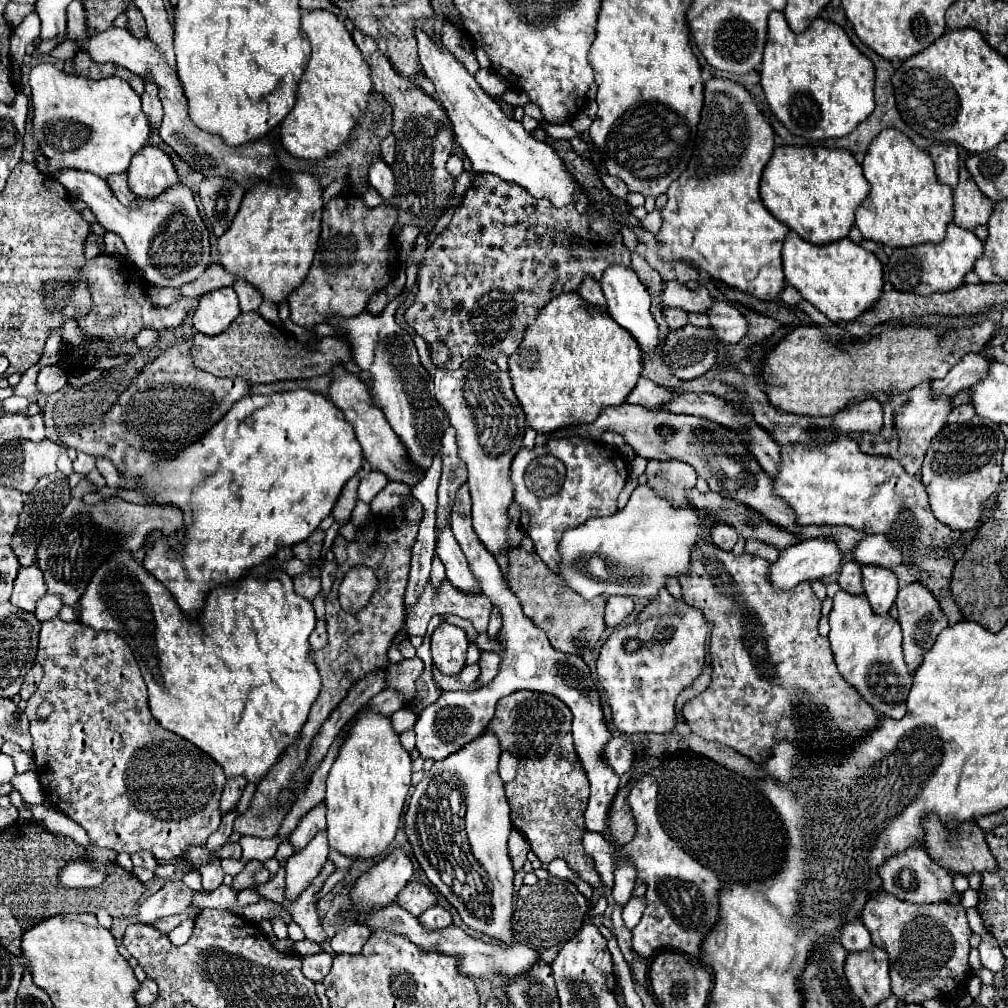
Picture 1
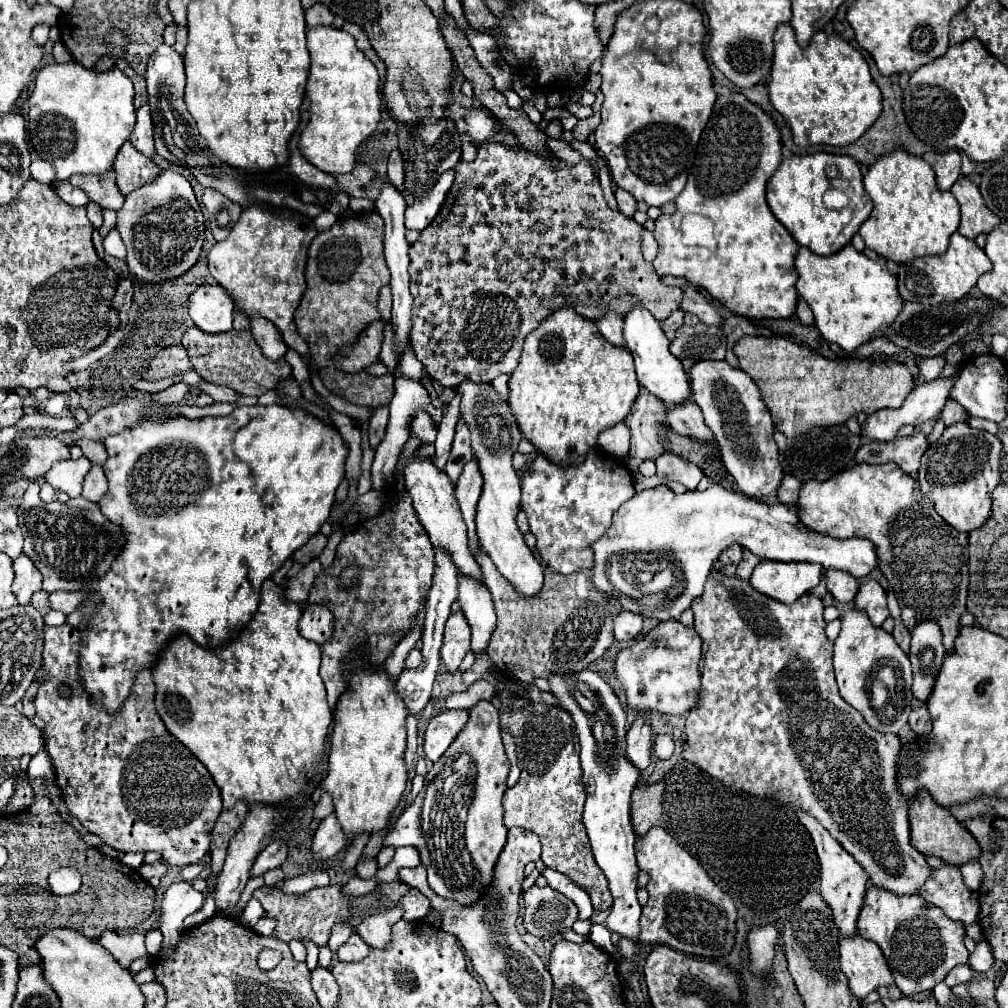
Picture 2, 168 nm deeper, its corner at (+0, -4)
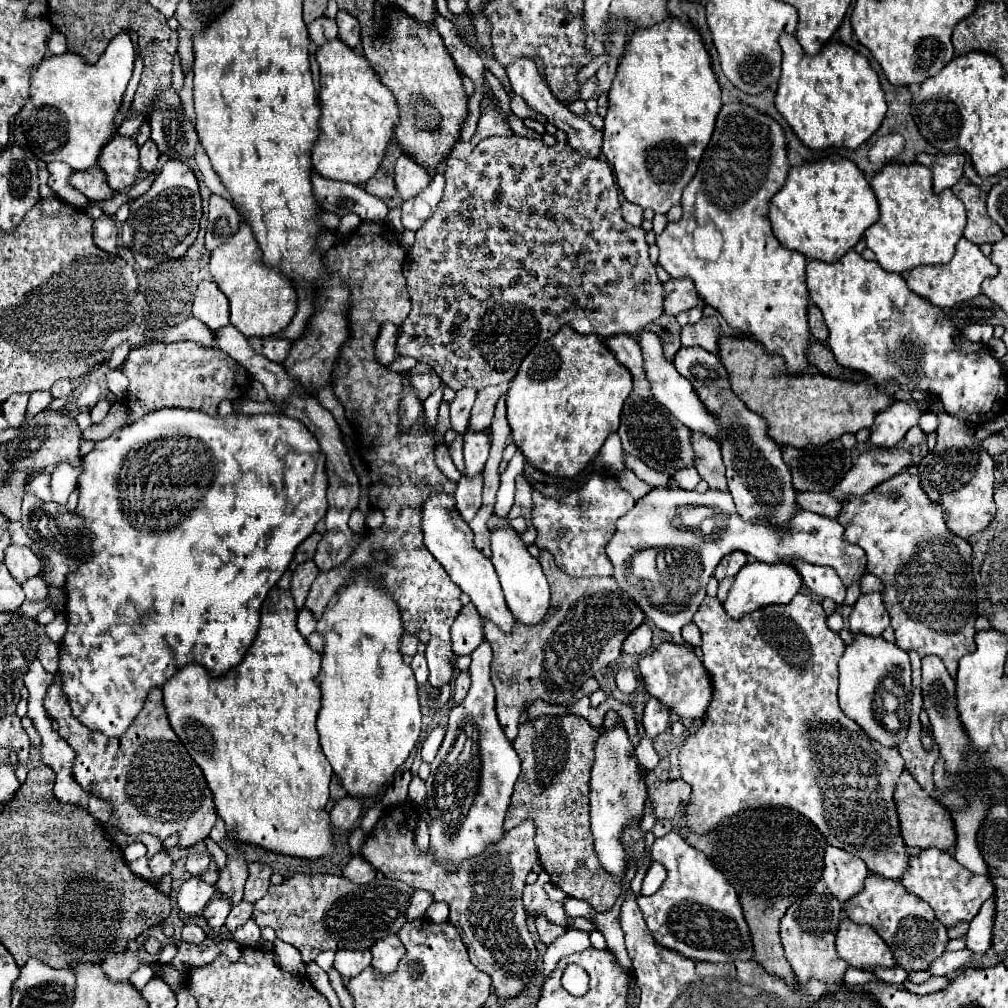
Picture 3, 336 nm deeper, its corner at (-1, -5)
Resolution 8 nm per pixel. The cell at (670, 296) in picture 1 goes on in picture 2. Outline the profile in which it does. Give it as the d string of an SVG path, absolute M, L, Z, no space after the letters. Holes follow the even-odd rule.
M487 145L487 149L477 149L477 157L473 163L459 163L455 165L457 177L455 185L451 187L451 193L447 195L447 201L443 203L437 217L431 221L427 229L421 231L421 237L415 245L409 247L409 275L411 275L411 295L413 295L413 309L411 309L411 345L417 353L417 359L425 365L425 371L431 379L435 379L443 387L455 387L465 379L471 381L493 381L497 375L507 373L511 375L513 369L519 363L519 355L523 349L525 337L539 327L539 323L549 317L557 307L575 307L577 313L583 317L589 317L593 321L599 319L599 313L603 309L615 309L619 315L623 315L623 309L631 305L631 301L643 301L647 309L659 319L667 319L675 309L681 307L683 291L679 287L665 285L659 275L655 273L653 265L647 263L641 255L641 225L635 223L631 217L621 215L619 211L609 209L601 185L595 179L591 167L587 163L579 165L567 165L567 163L555 163L551 159L539 157L531 151L525 151L523 147L507 147L507 145Z

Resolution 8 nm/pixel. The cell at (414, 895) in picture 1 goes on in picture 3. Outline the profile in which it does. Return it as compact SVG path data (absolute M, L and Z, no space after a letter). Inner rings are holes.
M296 874L278 886L270 884L268 894L254 904L254 920L260 928L274 928L276 936L292 944L302 954L302 962L310 964L324 950L366 950L374 946L378 940L397 934L406 922L424 916L432 902L430 892L408 888L400 880L378 878L358 886L342 876Z

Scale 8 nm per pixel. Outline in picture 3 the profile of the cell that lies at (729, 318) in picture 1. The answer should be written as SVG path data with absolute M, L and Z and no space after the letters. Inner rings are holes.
M670 278L664 286L664 314L680 314L682 310L698 306L700 298L690 278Z

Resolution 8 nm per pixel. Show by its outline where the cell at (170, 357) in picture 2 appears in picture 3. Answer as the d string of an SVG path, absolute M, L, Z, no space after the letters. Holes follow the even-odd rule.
M184 340L184 342L154 342L136 346L130 350L122 374L128 376L128 392L126 392L126 408L128 418L124 424L132 424L152 410L160 410L164 406L178 408L194 408L206 412L210 416L218 414L218 404L222 400L242 400L246 396L248 384L252 382L250 374L238 362L228 358L224 352L206 348L202 344Z

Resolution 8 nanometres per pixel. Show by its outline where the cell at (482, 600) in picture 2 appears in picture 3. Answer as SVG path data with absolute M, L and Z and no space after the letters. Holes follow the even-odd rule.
M484 640L474 652L472 652L472 664L470 664L470 676L472 686L468 696L462 704L454 706L448 716L448 728L446 736L442 740L442 746L434 758L430 778L426 780L428 786L428 812L432 816L430 824L430 848L434 850L436 858L442 862L448 862L450 866L458 866L468 856L478 856L484 852L486 846L490 846L494 840L500 840L504 836L504 814L510 806L512 788L520 774L520 758L516 750L512 748L512 742L504 736L502 726L496 718L494 708L494 686L490 682L490 662L492 662L492 648Z

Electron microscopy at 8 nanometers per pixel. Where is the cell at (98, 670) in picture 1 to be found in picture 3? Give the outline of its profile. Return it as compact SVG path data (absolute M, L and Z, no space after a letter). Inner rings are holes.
M60 674L54 676L54 684L48 690L44 708L48 716L60 724L60 738L66 740L76 752L76 782L86 792L92 792L94 796L112 804L114 820L118 822L120 830L124 830L128 836L148 832L160 840L166 840L170 834L178 834L180 848L202 842L210 834L210 828L218 820L212 792L202 770L188 756L184 744L168 722L160 688L148 694L142 712L132 722L128 732L116 738L96 734L94 730L80 726L80 722L70 716L68 702L64 694L60 694Z

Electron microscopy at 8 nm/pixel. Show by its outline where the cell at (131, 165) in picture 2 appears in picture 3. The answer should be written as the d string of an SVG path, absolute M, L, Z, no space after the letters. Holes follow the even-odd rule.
M114 136L104 150L100 150L98 166L106 174L106 182L112 190L120 192L134 184L140 162L138 162L138 144L128 136Z

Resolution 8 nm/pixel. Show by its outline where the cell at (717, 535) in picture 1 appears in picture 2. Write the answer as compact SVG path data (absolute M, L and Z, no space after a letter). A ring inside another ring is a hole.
M731 545L729 549L725 549L719 555L719 565L727 565L727 563L739 563L743 557L743 547L741 545Z

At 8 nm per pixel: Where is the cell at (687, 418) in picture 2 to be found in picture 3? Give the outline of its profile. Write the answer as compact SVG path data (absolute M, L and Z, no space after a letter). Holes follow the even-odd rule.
M692 434L692 444L696 450L696 468L710 488L728 490L720 448L714 440L702 438L702 436L704 434Z

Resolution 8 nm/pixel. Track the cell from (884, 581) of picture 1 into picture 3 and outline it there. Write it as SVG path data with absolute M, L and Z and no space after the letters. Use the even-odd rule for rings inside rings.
M880 592L862 594L850 614L850 632L880 636L890 626L890 616L884 608Z

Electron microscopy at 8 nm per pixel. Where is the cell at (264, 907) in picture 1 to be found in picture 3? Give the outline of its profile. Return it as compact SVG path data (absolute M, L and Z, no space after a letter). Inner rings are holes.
M308 964L306 966L306 978L310 978L310 982L314 984L314 988L316 990L320 990L328 1000L332 1000L332 998L338 998L336 996L336 992L332 990L332 986L330 986L330 980L328 980L328 974L318 966L318 964Z

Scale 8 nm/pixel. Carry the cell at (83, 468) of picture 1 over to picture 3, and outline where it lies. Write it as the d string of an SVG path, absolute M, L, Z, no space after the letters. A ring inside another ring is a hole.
M58 464L56 470L52 472L52 500L56 504L66 504L68 496L76 490L76 478L80 476L82 466L68 466L68 464Z

